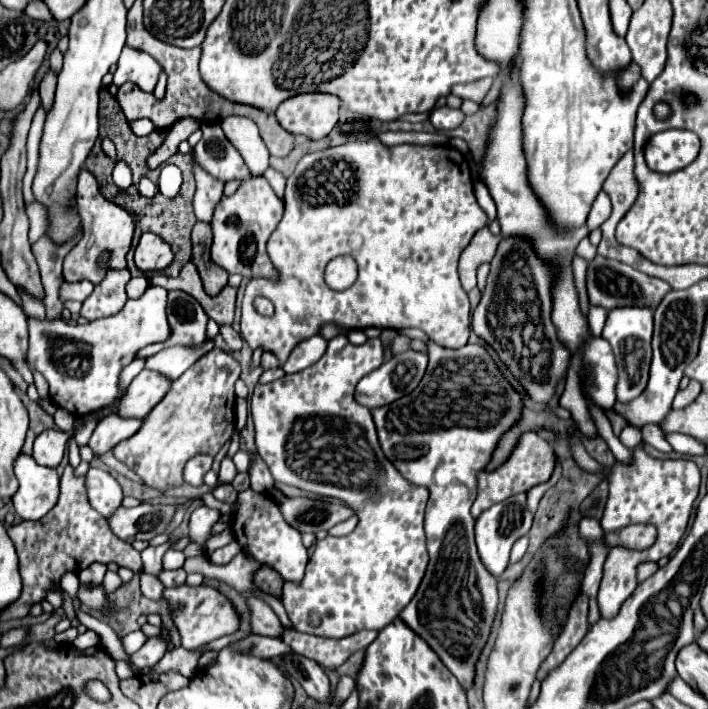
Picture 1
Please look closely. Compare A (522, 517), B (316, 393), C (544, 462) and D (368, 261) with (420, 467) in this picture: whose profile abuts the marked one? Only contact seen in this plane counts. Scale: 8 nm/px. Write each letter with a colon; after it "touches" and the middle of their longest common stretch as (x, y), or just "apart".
A: touches (478, 553)
B: touches (424, 508)
C: touches (476, 494)
D: touches (446, 346)

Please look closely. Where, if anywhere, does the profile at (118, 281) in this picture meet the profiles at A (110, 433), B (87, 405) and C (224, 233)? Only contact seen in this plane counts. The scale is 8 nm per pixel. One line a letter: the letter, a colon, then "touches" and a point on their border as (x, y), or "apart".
A: apart
B: touches (111, 313)
C: apart

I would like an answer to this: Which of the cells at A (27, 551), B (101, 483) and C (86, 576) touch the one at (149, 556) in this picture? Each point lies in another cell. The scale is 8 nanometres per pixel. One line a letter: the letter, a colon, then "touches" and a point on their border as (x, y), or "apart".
A: touches (142, 561)
B: apart
C: apart

